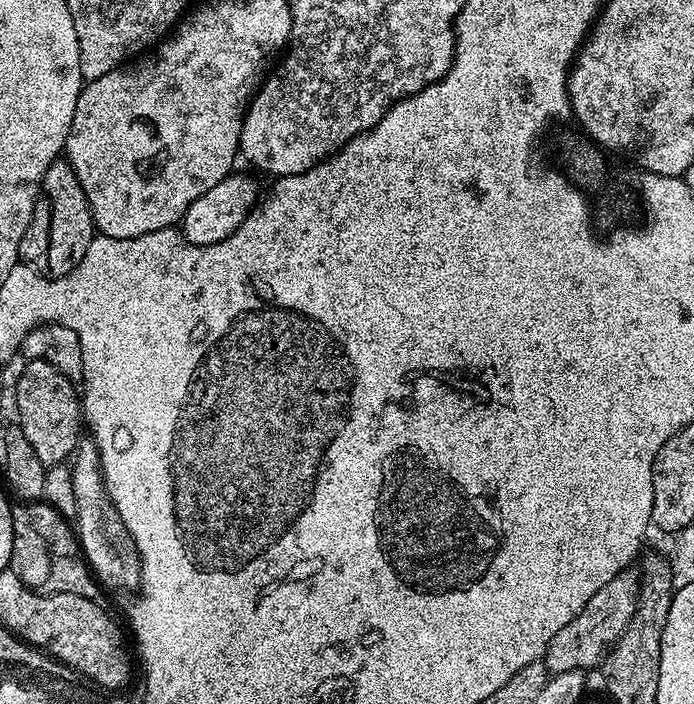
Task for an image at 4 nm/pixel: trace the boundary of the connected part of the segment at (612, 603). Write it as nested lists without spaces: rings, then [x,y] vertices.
[[[632,570],[619,572],[613,580],[606,582],[590,602],[554,638],[550,638],[548,649],[543,654],[543,662],[548,667],[549,673],[557,672],[582,672],[587,673],[601,663],[608,655],[613,644],[619,640],[620,635],[630,626],[630,622],[636,617],[636,606],[640,598],[641,581],[632,573]]]

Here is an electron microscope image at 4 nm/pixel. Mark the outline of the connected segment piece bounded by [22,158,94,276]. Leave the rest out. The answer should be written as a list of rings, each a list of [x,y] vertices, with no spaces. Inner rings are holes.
[[[61,158],[48,167],[44,181],[40,183],[42,202],[36,205],[36,216],[39,217],[38,228],[44,233],[40,240],[48,244],[45,248],[25,247],[22,252],[23,259],[28,262],[44,260],[43,267],[52,276],[64,276],[82,262],[86,254],[86,246],[90,246],[94,235],[92,211],[88,205],[86,194],[82,190],[82,182],[78,182],[78,174],[68,164],[67,159]],[[41,219],[41,220],[40,220]],[[48,268],[49,269],[48,269]]]

